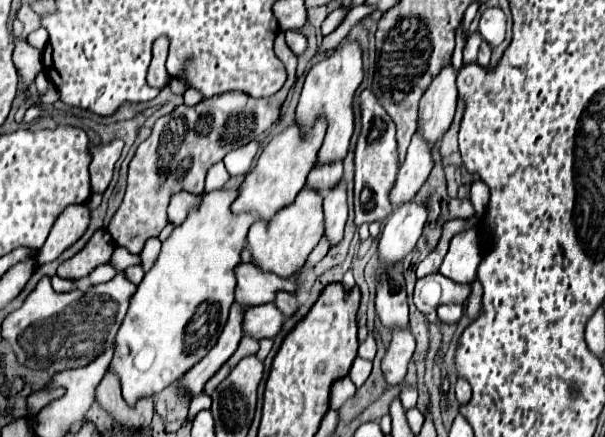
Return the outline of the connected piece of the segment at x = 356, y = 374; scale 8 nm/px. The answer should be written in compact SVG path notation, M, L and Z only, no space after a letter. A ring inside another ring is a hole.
M355 357L353 364L351 365L351 371L349 371L349 377L351 377L351 381L353 381L357 387L361 387L361 385L365 383L365 379L369 377L371 370L371 361Z

